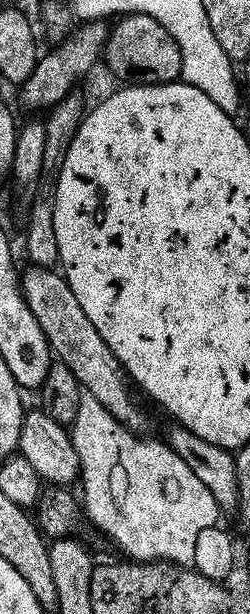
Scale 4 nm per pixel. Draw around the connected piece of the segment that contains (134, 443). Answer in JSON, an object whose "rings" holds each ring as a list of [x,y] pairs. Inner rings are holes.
{"rings":[[[87,393],[81,394],[80,404],[78,405],[78,417],[70,425],[70,434],[72,436],[72,444],[78,453],[78,461],[80,462],[79,482],[84,482],[84,495],[82,494],[82,507],[86,512],[87,522],[93,523],[98,530],[104,535],[109,535],[122,550],[125,556],[131,557],[136,561],[167,561],[169,563],[178,563],[181,565],[191,564],[194,557],[194,545],[198,542],[198,533],[202,533],[202,529],[217,526],[218,508],[214,497],[210,493],[210,489],[206,489],[206,485],[202,485],[202,481],[198,481],[198,477],[194,477],[194,473],[190,469],[190,465],[186,465],[186,461],[182,461],[182,457],[178,457],[163,442],[155,443],[152,439],[139,439],[135,430],[129,429],[120,423],[107,411],[102,405],[102,401],[98,401],[98,397]]]}

